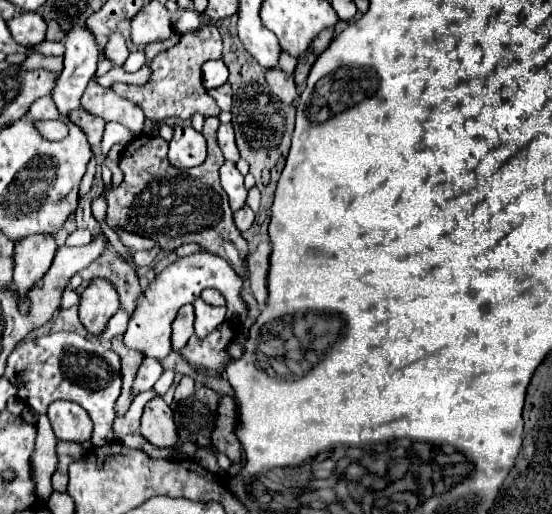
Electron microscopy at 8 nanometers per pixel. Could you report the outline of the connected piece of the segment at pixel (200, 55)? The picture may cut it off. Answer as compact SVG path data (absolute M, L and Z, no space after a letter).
M200 26L200 32L196 34L184 34L180 42L164 52L160 52L148 66L152 70L150 80L144 86L134 86L124 83L116 83L111 86L116 94L122 98L132 100L142 108L146 118L158 122L164 118L192 118L194 112L200 112L202 116L218 116L220 108L216 106L214 98L206 94L206 88L202 86L202 64L206 60L218 60L222 58L222 38L216 26Z

